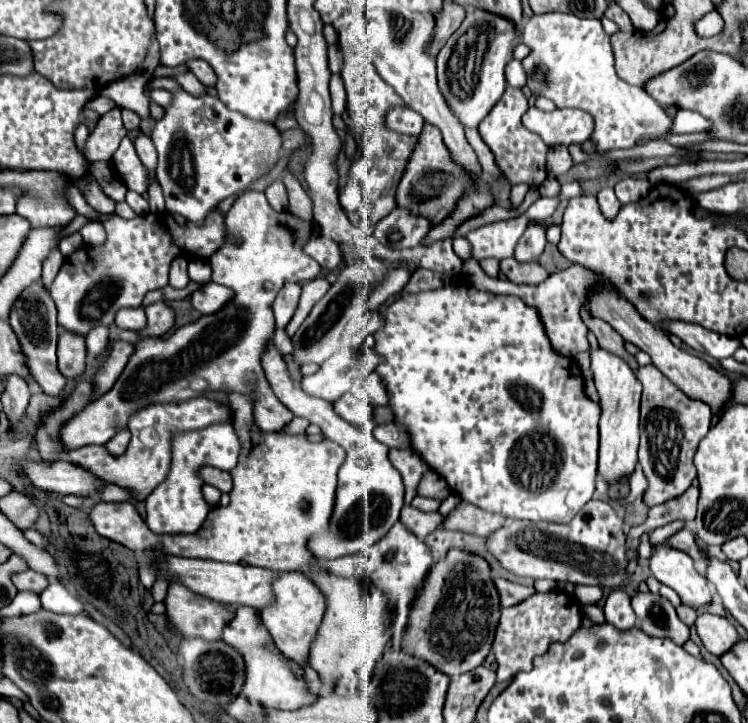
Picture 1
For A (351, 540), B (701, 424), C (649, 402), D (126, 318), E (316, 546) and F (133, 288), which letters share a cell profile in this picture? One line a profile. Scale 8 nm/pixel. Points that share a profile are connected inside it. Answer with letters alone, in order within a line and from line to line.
A E
B C
D
F

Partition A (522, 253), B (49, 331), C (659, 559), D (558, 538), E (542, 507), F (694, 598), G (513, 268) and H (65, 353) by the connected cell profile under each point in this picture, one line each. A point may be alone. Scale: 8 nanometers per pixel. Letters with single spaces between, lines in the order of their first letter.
A
B
C F
D
E
G
H

